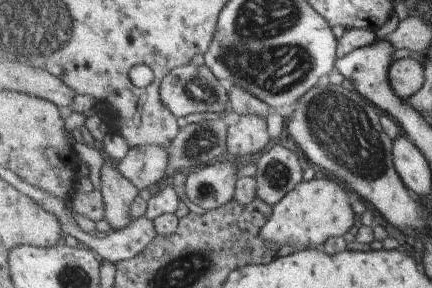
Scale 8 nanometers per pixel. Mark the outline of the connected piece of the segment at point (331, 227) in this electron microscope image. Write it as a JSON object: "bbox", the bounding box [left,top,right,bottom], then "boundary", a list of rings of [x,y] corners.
{"bbox":[261,176,355,251],"boundary":[[[330,176],[313,177],[309,181],[303,181],[280,203],[274,205],[269,222],[261,228],[261,236],[275,244],[281,244],[281,246],[287,244],[299,251],[319,248],[333,236],[345,236],[355,224],[355,214],[349,204],[347,191],[347,187],[341,186],[339,179]]]}

